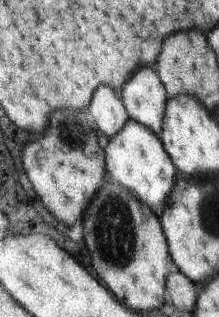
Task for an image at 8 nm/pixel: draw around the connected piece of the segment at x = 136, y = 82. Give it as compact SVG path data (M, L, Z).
M155 65L136 71L136 75L130 77L128 87L122 87L121 98L129 119L142 123L152 133L160 135L170 97L164 83L159 79Z

